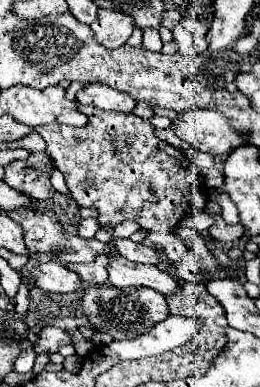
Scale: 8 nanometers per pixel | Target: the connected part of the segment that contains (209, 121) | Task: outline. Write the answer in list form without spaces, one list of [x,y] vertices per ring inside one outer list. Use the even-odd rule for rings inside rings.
[[[180,111],[180,119],[172,123],[172,129],[190,147],[210,155],[230,153],[244,143],[242,135],[236,135],[236,131],[224,123],[224,115],[218,111]]]

